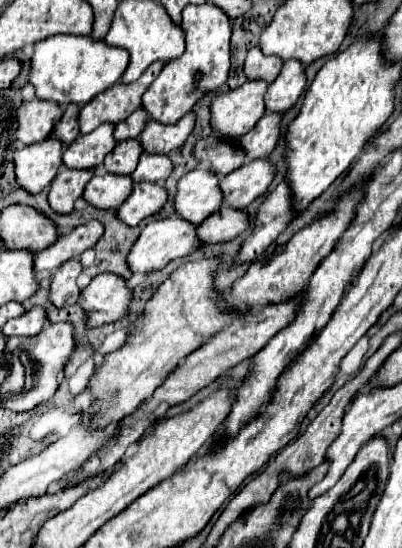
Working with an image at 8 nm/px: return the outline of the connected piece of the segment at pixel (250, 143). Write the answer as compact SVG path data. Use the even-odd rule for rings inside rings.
M267 112L251 132L237 140L237 144L249 154L249 158L269 156L281 138L281 120L283 112Z

